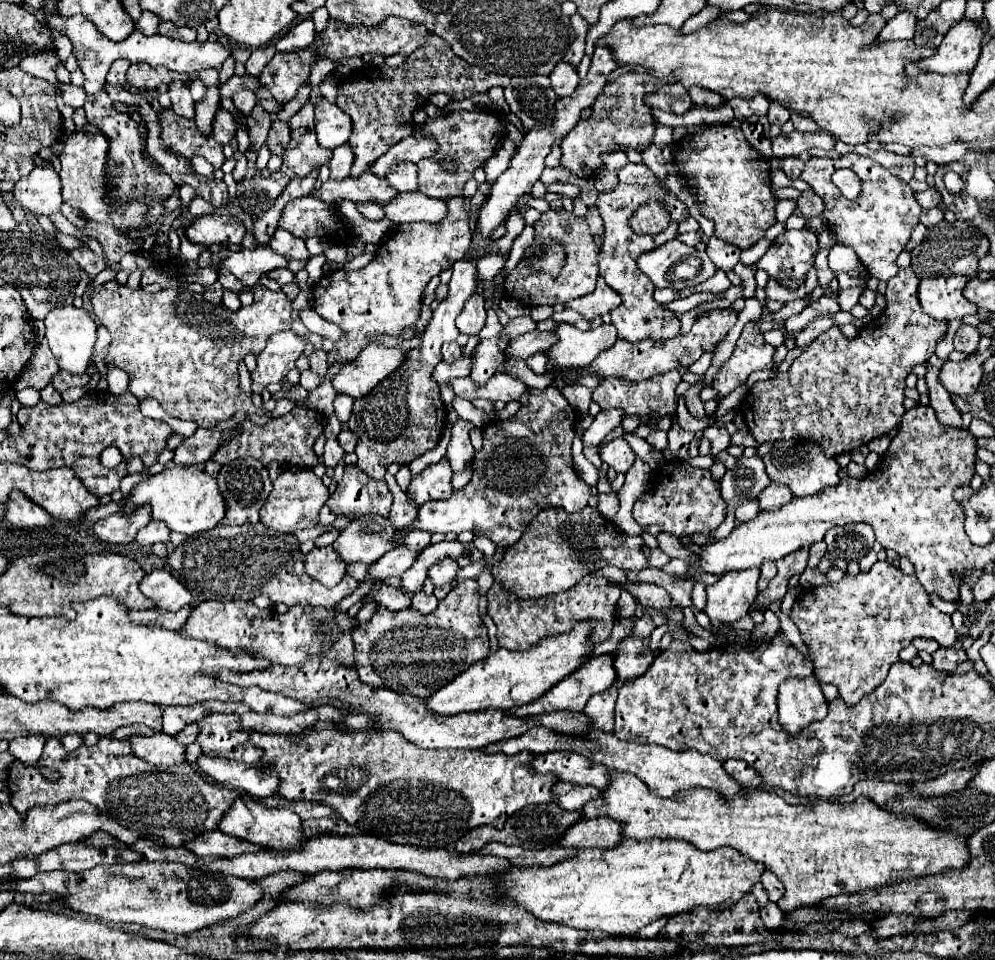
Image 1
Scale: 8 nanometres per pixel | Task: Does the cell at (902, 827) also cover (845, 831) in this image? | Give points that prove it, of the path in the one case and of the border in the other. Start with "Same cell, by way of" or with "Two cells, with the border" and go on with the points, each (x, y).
Same cell, by way of (844, 837)

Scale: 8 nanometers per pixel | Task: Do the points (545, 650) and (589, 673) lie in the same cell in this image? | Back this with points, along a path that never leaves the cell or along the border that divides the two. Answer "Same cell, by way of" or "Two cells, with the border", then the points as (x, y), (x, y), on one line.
Two cells, with the border (508, 711), (512, 708), (535, 702), (538, 698), (545, 696), (546, 692), (549, 692), (558, 682), (561, 682), (566, 676), (573, 674), (585, 664)

